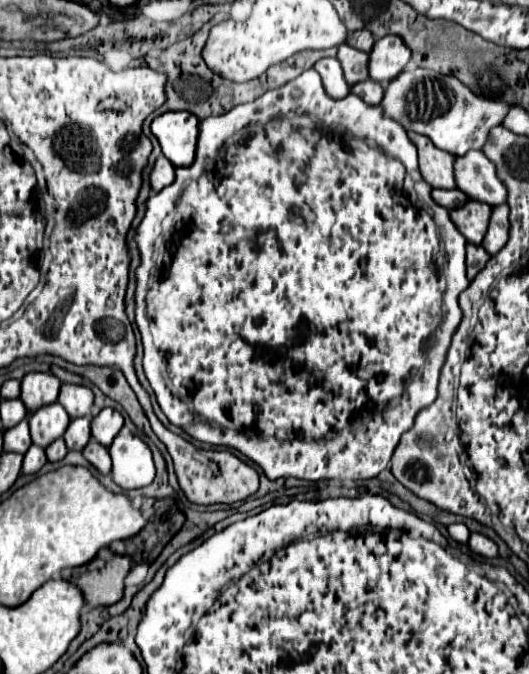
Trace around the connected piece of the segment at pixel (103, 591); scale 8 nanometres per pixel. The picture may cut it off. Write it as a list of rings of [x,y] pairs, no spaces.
[[[114,555],[102,565],[102,569],[70,569],[64,573],[64,577],[82,591],[88,607],[98,607],[112,605],[122,599],[124,577],[128,575],[128,571],[130,559]]]

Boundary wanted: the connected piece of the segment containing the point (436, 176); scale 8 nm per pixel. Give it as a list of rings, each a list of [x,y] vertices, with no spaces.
[[[408,131],[408,135],[410,135],[410,141],[418,149],[418,169],[420,169],[422,179],[430,187],[454,189],[456,187],[456,181],[454,181],[454,155],[434,147],[430,143],[430,139],[426,139],[424,135],[412,133],[412,131]]]

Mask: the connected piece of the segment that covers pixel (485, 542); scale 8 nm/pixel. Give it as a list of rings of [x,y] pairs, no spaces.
[[[472,533],[470,535],[470,541],[468,541],[470,549],[482,557],[488,557],[488,559],[494,559],[498,557],[498,547],[494,541],[490,541],[488,537],[480,535],[480,533]]]

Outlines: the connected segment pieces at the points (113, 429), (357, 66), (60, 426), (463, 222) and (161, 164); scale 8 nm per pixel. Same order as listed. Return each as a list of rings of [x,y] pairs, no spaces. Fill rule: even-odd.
[[[102,409],[94,419],[92,419],[92,437],[98,439],[104,447],[110,447],[118,431],[122,429],[122,415],[116,409]]]
[[[340,45],[338,49],[338,61],[342,63],[344,69],[344,79],[352,87],[354,83],[366,81],[368,79],[368,55],[350,47],[350,45]]]
[[[60,403],[44,405],[38,411],[30,413],[28,417],[30,423],[30,435],[32,443],[40,447],[48,447],[52,441],[60,439],[70,423],[68,413],[62,409]]]
[[[470,201],[470,203],[466,203],[466,207],[458,207],[458,209],[450,211],[450,219],[458,227],[458,231],[462,231],[462,235],[466,237],[468,243],[480,245],[484,239],[486,227],[488,227],[490,205]]]
[[[162,155],[156,159],[156,165],[154,165],[154,171],[150,175],[150,185],[154,191],[162,191],[164,187],[172,185],[174,183],[174,165]]]

